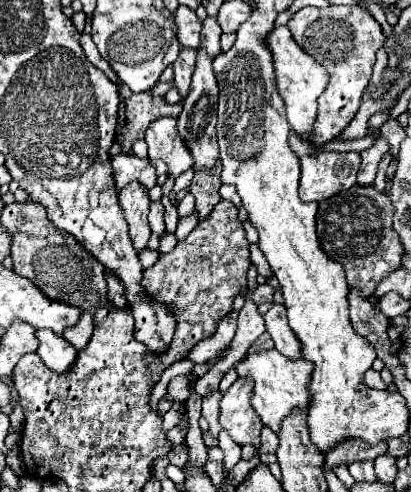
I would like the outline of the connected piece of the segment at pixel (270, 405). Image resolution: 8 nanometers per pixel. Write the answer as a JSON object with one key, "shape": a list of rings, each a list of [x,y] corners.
{"shape":[[[257,350],[247,352],[235,364],[239,378],[249,378],[253,382],[253,398],[251,404],[259,414],[261,422],[269,426],[273,432],[279,432],[279,422],[289,414],[291,408],[307,408],[309,392],[305,392],[305,384],[309,382],[309,372],[313,372],[313,364],[309,360],[289,360],[281,352],[273,350]]]}

